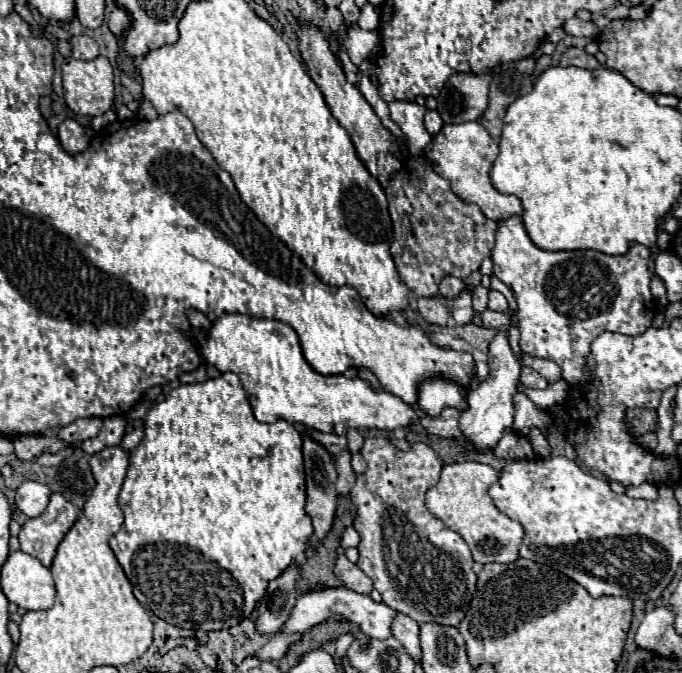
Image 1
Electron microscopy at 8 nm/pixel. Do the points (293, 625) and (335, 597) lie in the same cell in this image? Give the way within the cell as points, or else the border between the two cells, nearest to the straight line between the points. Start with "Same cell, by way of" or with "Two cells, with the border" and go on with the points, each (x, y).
Same cell, by way of (312, 609)

